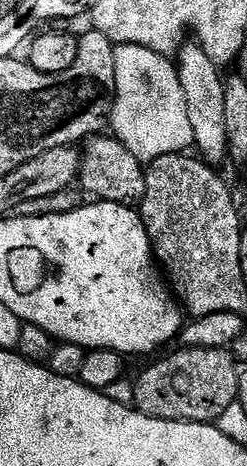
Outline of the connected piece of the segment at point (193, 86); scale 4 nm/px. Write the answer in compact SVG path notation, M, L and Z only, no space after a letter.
M196 42L182 44L181 51L176 53L175 63L179 74L179 82L183 86L183 94L187 98L187 114L191 121L196 151L199 153L200 159L204 160L205 163L221 166L221 163L226 163L229 154L229 147L227 146L227 105L223 103L225 80L223 75L221 76L222 69Z

